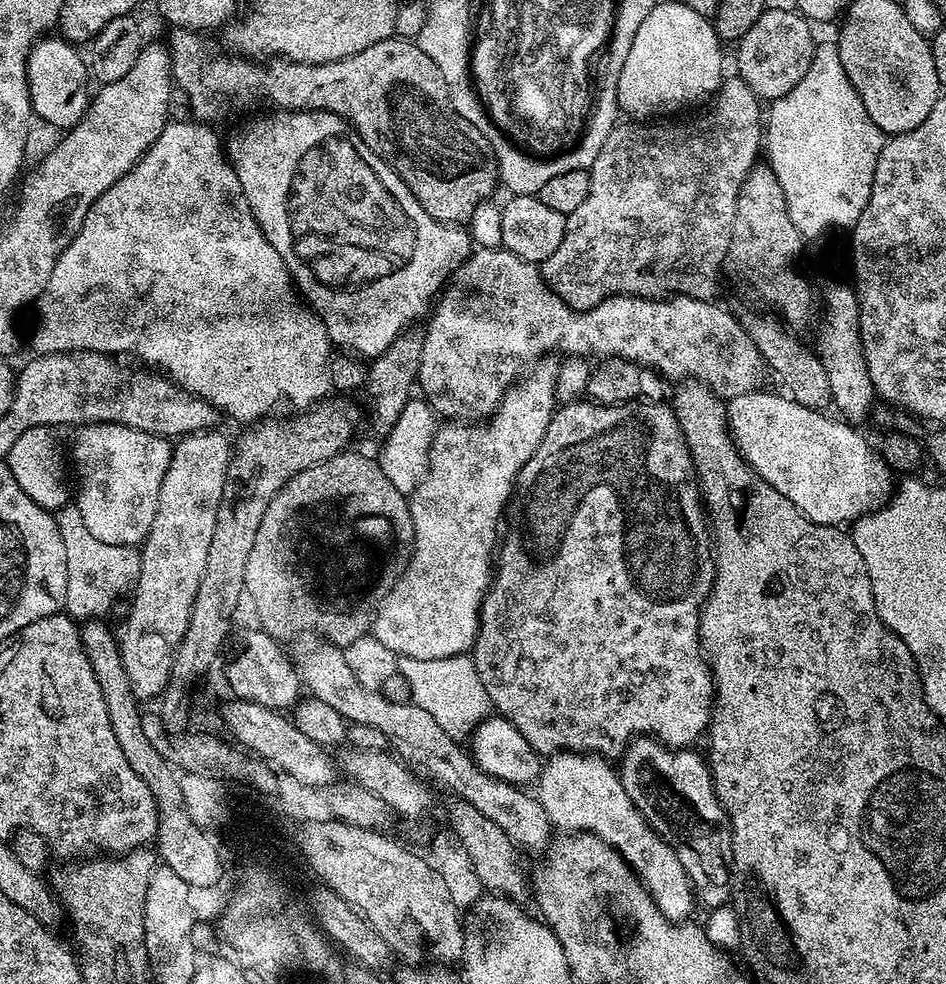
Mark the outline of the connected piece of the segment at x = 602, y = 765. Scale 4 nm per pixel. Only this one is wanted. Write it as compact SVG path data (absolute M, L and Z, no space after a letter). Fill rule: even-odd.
M565 750L555 753L541 767L538 777L538 785L540 784L538 799L542 810L546 810L549 824L556 828L560 827L560 830L568 834L591 832L593 836L602 838L602 842L606 842L615 852L620 853L622 859L632 867L632 871L636 873L640 883L652 895L652 901L656 903L658 910L667 920L687 921L691 917L688 915L692 912L692 900L694 904L694 889L682 862L678 862L676 851L648 825L648 821L636 809L634 802L626 794L617 769L613 765L611 768L608 764L611 763L599 754L585 754L580 750Z

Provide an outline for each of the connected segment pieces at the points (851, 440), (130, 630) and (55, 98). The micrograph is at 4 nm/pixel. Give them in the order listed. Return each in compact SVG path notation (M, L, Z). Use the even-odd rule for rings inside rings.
M757 390L754 392L747 392L746 394L740 394L738 396L733 396L733 397L731 397L731 399L729 399L727 401L728 428L732 432L732 439L735 440L735 442L736 442L736 449L740 452L741 456L743 456L744 461L747 462L747 464L749 464L749 466L751 466L751 468L753 468L753 470L756 472L756 474L758 476L761 476L763 478L763 480L765 480L765 482L767 482L767 484L772 486L774 488L774 490L776 490L778 492L778 494L782 494L783 496L785 496L786 499L788 499L788 501L790 501L790 503L792 503L792 505L794 505L794 507L796 509L798 509L798 511L802 515L804 515L804 517L807 520L813 520L813 522L816 524L831 524L833 526L844 526L844 523L846 523L847 520L848 520L847 524L849 522L855 522L860 517L867 515L870 512L876 512L878 509L880 509L885 504L887 504L887 502L891 499L891 497L893 495L893 491L894 491L894 473L893 473L892 469L888 467L888 464L885 462L885 460L882 457L880 457L879 451L877 451L877 449L875 447L873 447L873 445L871 448L871 446L868 445L867 442L864 441L863 438L860 437L858 433L856 433L859 431L857 431L857 429L855 427L853 427L853 425L845 422L843 419L840 419L840 418L835 418L836 420L831 420L830 417L824 416L824 415L828 415L828 414L825 414L823 411L815 410L813 408L807 408L806 406L802 406L801 404L798 403L798 401L789 398L787 395L779 394L780 396L775 396L774 393L768 392L768 391L769 390Z
M216 430L189 433L175 443L171 464L159 490L154 523L140 548L139 578L130 596L132 609L124 620L124 629L118 632L118 643L122 666L126 666L126 678L130 678L134 695L142 700L154 697L157 699L168 687L176 648L188 629L194 598L205 574L206 559L209 558L214 526L217 525L217 512L224 497L226 474L233 453L231 441L228 442L224 435L218 433Z
M52 34L37 40L28 52L28 93L32 111L39 119L41 116L50 127L60 128L59 130L74 127L90 103L90 68L76 48L79 47L75 43Z

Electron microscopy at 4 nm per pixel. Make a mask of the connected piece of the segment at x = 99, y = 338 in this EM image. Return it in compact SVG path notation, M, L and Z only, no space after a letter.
M173 119L162 134L158 134L144 157L121 180L114 182L102 198L92 203L82 226L76 229L56 259L54 270L50 270L50 282L46 282L38 301L40 321L32 332L31 351L38 356L63 352L101 352L103 356L113 358L123 357L125 352L128 356L137 356L148 364L157 364L172 379L175 387L214 405L225 417L241 420L244 426L271 417L275 413L272 411L283 404L289 404L295 410L307 410L321 403L332 388L332 371L328 365L330 341L326 326L298 295L294 277L286 262L282 262L282 254L278 254L278 250L274 250L262 234L250 210L250 202L246 202L246 194L242 194L242 182L238 182L238 174L234 174L228 162L225 145L212 129L215 127L187 119Z

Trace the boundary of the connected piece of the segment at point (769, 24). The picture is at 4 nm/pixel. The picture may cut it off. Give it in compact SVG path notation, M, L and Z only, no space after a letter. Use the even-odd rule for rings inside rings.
M769 6L746 30L746 34L735 45L735 71L754 90L761 101L771 102L792 94L798 82L806 75L814 58L817 41L812 40L813 25L799 11ZM792 11L792 12L791 12ZM812 27L812 28L811 28Z

